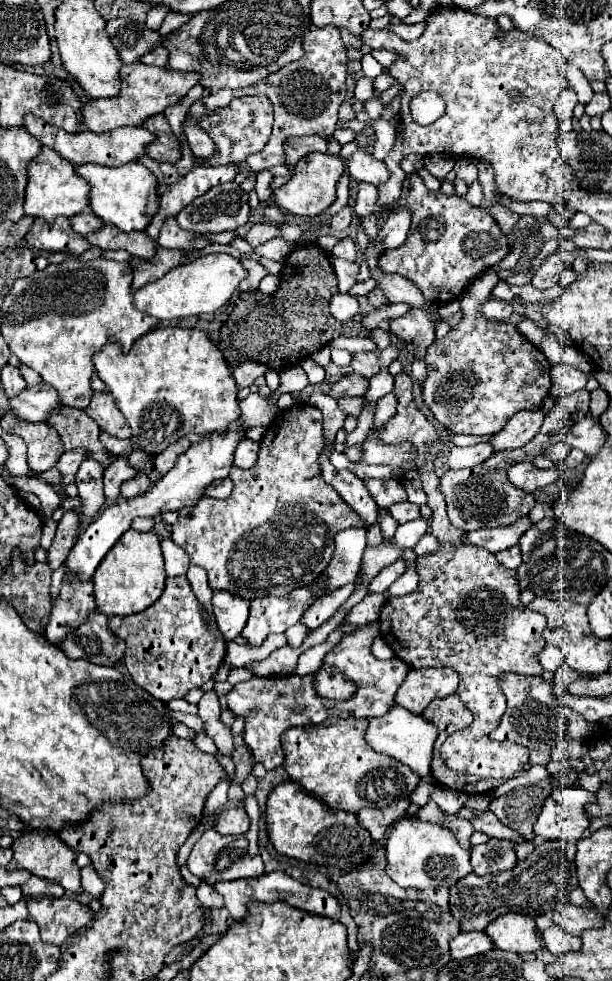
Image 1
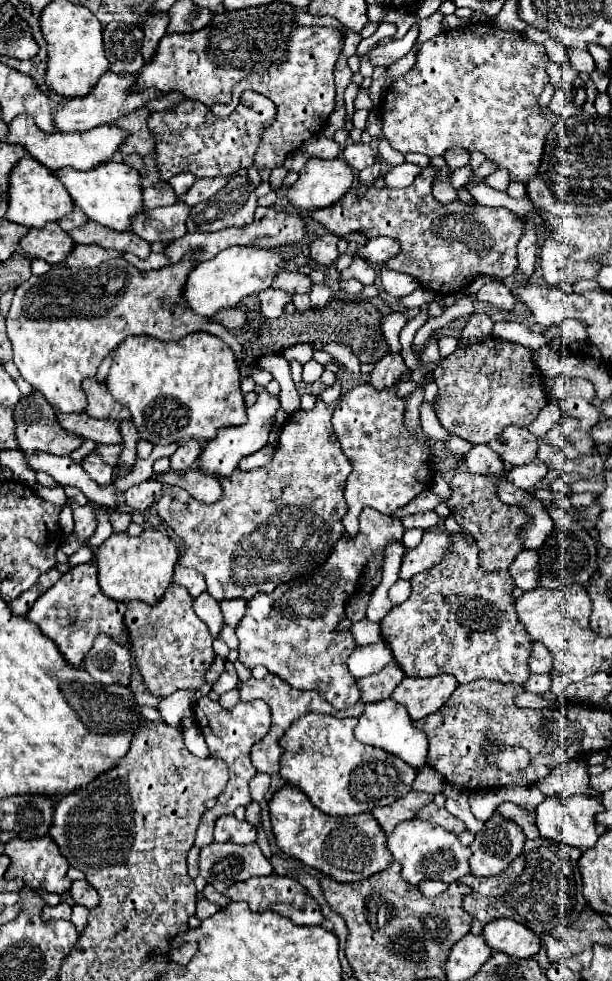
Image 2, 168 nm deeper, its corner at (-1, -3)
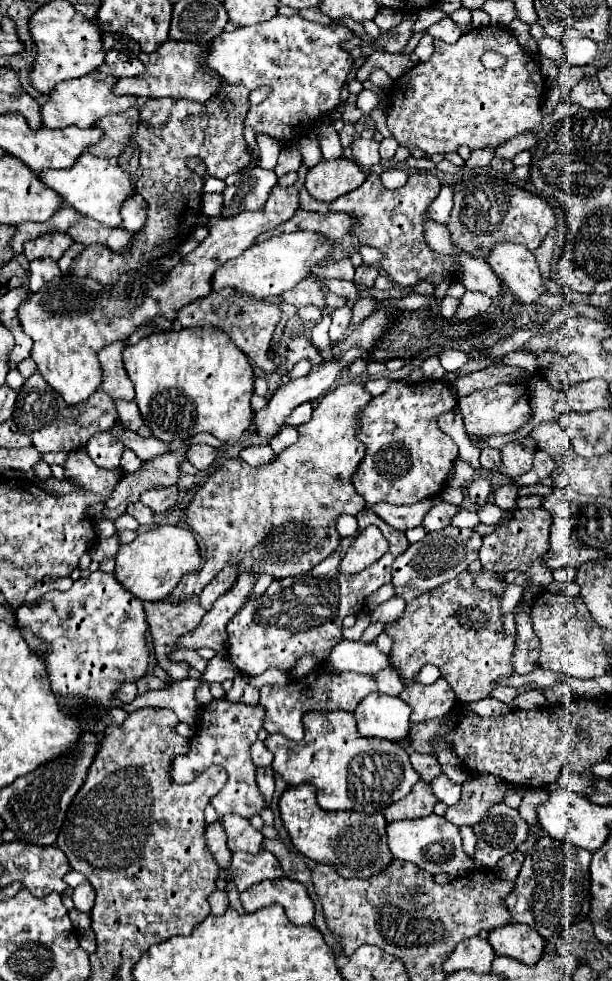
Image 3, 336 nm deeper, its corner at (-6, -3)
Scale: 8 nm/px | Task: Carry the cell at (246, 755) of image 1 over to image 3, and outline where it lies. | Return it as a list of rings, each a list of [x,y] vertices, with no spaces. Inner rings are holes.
[[[217,699],[205,709],[201,709],[201,717],[197,723],[195,737],[189,739],[189,751],[181,757],[175,757],[171,763],[171,781],[177,785],[185,785],[187,781],[195,779],[199,773],[203,773],[211,765],[219,765],[229,773],[229,781],[223,785],[223,789],[211,799],[211,805],[215,807],[217,815],[223,817],[227,813],[237,813],[245,819],[251,819],[253,815],[261,813],[265,807],[265,799],[259,793],[259,787],[255,783],[255,765],[251,761],[251,745],[257,741],[257,733],[263,727],[263,707],[261,705],[243,705],[243,703],[229,703],[227,699]]]

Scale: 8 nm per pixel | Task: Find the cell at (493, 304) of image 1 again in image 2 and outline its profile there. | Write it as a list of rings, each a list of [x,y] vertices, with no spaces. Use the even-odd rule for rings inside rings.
[[[488,283],[482,287],[482,301],[498,307],[500,311],[512,311],[514,309],[514,295],[510,293],[510,289],[504,283]]]

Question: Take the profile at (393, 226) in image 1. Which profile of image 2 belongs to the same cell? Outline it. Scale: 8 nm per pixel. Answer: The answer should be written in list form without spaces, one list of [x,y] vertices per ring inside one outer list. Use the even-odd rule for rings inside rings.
[[[374,237],[368,241],[366,247],[358,249],[356,255],[364,257],[364,259],[370,259],[374,263],[384,263],[388,261],[390,257],[396,257],[400,253],[400,243],[392,237]]]

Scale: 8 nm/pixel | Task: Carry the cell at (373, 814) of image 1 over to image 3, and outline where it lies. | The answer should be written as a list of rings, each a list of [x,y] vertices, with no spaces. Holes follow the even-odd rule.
[[[417,781],[411,789],[409,795],[405,795],[399,803],[389,805],[383,815],[385,819],[391,821],[401,821],[401,819],[419,819],[427,817],[433,813],[433,807],[437,803],[437,797],[431,791],[431,785],[427,781]]]

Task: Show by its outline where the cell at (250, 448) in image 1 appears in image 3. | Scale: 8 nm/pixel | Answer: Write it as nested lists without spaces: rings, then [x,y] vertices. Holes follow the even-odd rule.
[[[251,445],[251,447],[245,447],[241,449],[239,457],[249,463],[251,467],[259,467],[259,465],[265,465],[265,463],[271,463],[275,453],[269,445]]]

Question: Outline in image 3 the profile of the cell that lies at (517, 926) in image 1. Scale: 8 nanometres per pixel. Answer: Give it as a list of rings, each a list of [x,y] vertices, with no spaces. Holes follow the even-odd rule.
[[[513,923],[507,927],[497,927],[489,933],[489,943],[501,957],[517,959],[525,965],[535,965],[543,955],[545,941],[529,925]]]

